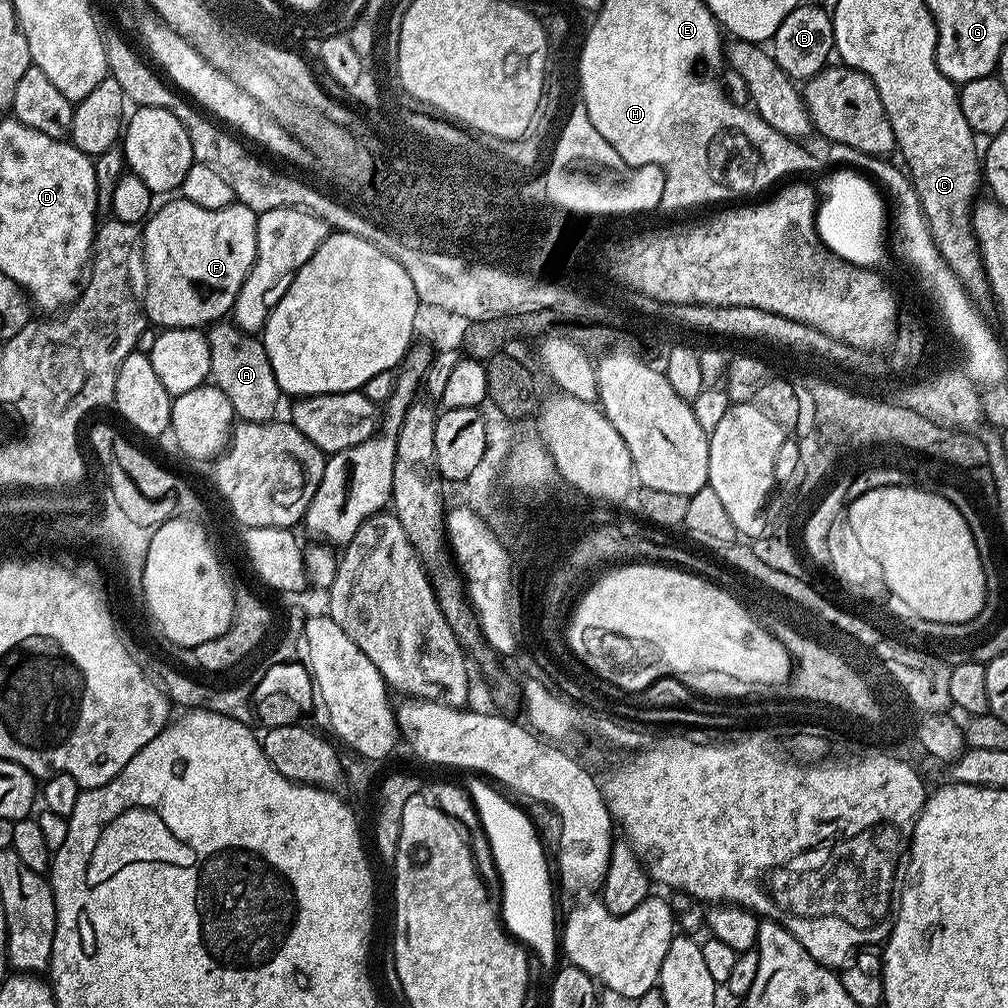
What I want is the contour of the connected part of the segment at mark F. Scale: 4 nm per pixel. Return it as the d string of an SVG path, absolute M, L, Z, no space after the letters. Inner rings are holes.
M172 198L169 204L164 204L155 209L149 215L146 223L142 228L142 249L144 248L144 260L148 263L148 289L142 292L142 303L144 311L153 325L165 328L198 328L203 329L205 326L211 326L217 322L223 321L231 313L232 307L236 304L240 291L246 282L248 275L256 262L256 222L258 213L250 210L246 205L239 202L233 202L226 205L225 208L218 210L206 210L202 206L194 206L194 202L183 198Z

